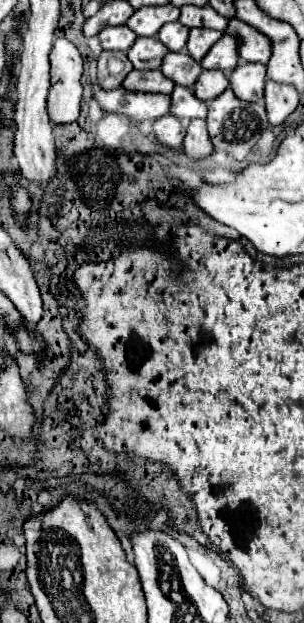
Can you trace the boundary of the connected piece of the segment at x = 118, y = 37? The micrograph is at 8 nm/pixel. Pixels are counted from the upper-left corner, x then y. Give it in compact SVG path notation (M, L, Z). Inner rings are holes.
M119 25L119 27L107 27L99 33L99 41L101 47L131 47L135 43L137 35L127 27L127 25Z

